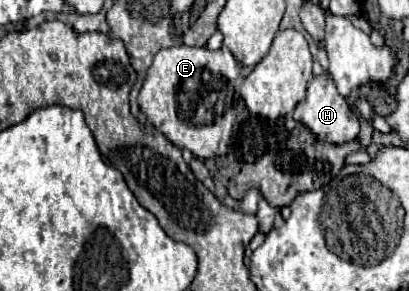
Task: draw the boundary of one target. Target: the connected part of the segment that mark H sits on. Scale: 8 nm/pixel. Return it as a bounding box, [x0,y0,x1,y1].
[294,74,360,144]

